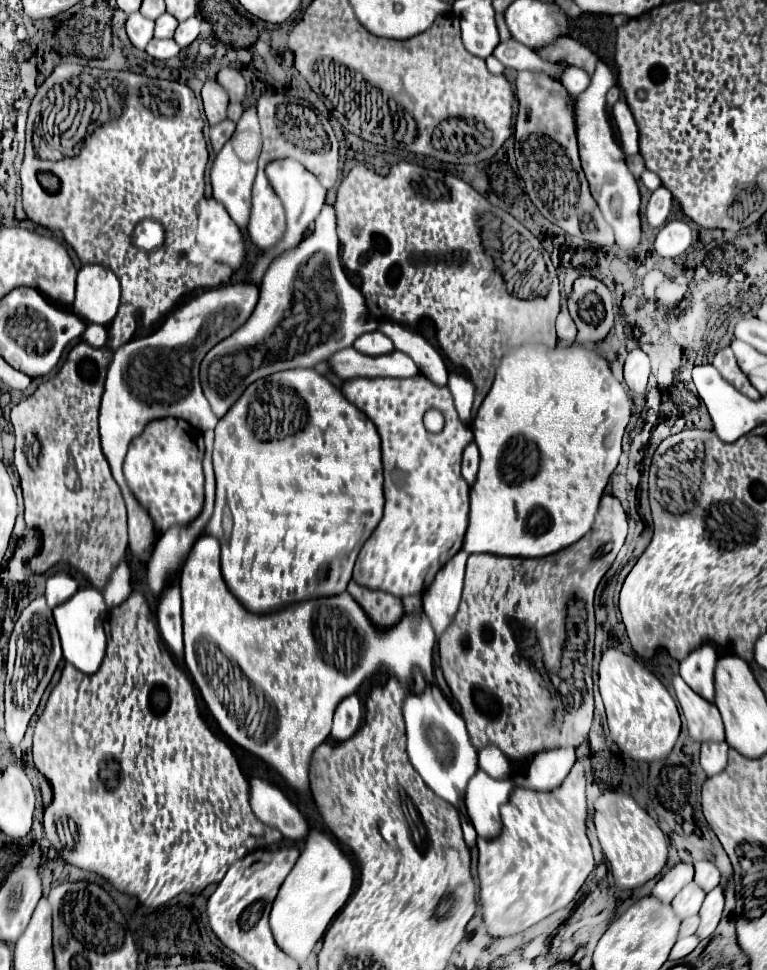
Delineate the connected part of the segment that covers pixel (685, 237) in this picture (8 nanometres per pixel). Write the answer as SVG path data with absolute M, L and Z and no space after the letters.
M668 221L656 235L654 247L660 257L678 257L682 255L692 241L692 231L688 223Z

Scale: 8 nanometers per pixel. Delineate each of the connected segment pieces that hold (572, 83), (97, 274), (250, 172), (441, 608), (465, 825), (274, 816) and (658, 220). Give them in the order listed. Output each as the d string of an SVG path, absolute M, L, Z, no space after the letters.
M566 67L562 79L564 79L564 87L566 87L572 95L582 93L582 91L590 85L588 73L582 71L582 69L578 69L578 67Z
M84 265L78 271L76 301L72 305L74 315L80 315L86 323L108 325L114 319L120 303L118 277L102 265Z
M228 141L216 155L210 181L214 189L214 199L220 201L234 223L244 231L250 217L250 193L256 177L256 161L242 161L232 143Z
M459 551L424 591L424 613L428 615L436 635L450 625L458 611L468 556L465 551Z
M460 813L460 819L462 819L462 831L464 831L464 839L468 843L468 847L474 847L476 845L476 831L472 827L472 823L468 823L468 815L466 813Z
M250 779L250 805L254 815L278 829L290 841L302 841L308 835L308 823L286 795L264 779Z
M650 197L646 205L646 221L650 227L662 227L668 219L672 197Z

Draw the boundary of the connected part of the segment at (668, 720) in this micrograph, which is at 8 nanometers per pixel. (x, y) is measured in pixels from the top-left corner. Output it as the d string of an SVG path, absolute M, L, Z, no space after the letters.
M608 649L602 653L598 685L606 705L610 737L622 753L634 761L648 763L666 759L680 735L680 714L676 701L658 677L632 659L632 655L618 649Z

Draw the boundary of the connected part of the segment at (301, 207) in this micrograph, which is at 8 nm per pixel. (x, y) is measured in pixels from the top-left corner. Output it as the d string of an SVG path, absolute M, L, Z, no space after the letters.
M280 159L280 161L272 161L266 167L266 177L272 185L272 189L276 191L276 195L280 197L282 205L284 205L284 213L286 213L286 231L280 239L280 243L276 243L276 247L262 251L262 255L256 259L254 267L249 272L248 281L260 285L268 265L272 263L272 259L276 259L276 255L282 255L284 251L290 251L292 247L296 247L296 243L300 243L300 239L304 239L304 233L308 229L308 225L318 217L324 201L326 201L326 189L318 183L318 179L304 169L298 161L294 159Z

